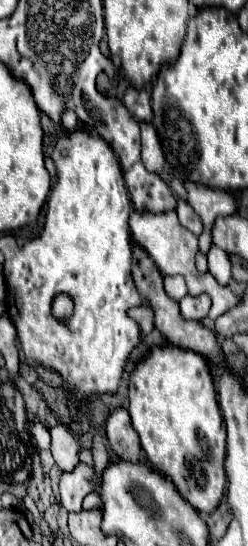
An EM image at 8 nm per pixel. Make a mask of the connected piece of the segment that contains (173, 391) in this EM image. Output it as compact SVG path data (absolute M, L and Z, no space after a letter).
M172 344L154 346L148 352L148 356L136 364L130 376L128 400L130 400L128 412L132 416L132 426L140 436L142 450L146 452L150 464L170 482L174 482L178 492L198 512L210 514L210 510L214 510L220 504L226 486L226 476L224 476L226 430L224 430L222 410L218 404L218 394L214 388L214 380L210 376L208 362L192 350L184 350Z

